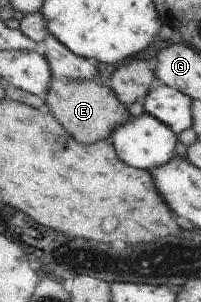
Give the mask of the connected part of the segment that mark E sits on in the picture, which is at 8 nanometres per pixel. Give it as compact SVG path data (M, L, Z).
M55 78L44 97L47 109L79 143L95 144L110 140L120 126L132 119L129 109L119 100L117 93L110 86L99 85L97 81Z

